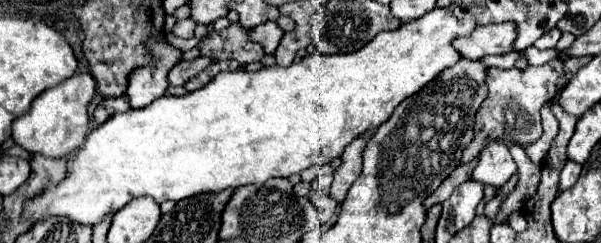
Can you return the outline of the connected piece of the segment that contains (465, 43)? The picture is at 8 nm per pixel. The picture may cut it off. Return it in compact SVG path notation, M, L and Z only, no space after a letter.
M500 22L500 24L486 24L478 26L470 36L456 38L456 50L464 58L480 60L488 54L506 54L514 50L514 42L518 36L518 28L514 22Z

